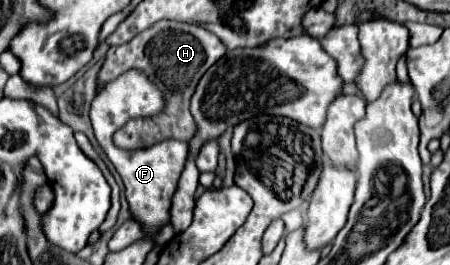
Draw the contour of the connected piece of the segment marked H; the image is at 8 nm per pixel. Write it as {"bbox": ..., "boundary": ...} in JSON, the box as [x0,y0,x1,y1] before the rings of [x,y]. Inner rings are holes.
{"bbox":[98,20,226,148],"boundary":[[[160,20],[152,28],[140,32],[130,42],[120,46],[110,46],[106,52],[104,66],[98,74],[98,86],[102,86],[108,80],[114,80],[118,74],[126,72],[128,68],[140,68],[148,74],[148,78],[164,92],[166,108],[164,114],[154,116],[150,120],[132,120],[122,130],[116,132],[114,144],[120,148],[146,148],[166,138],[176,140],[192,140],[198,132],[198,126],[194,122],[194,116],[190,114],[190,98],[194,94],[194,88],[202,74],[216,64],[226,54],[224,44],[220,44],[218,36],[212,32],[184,22],[172,22],[172,20]]]}

